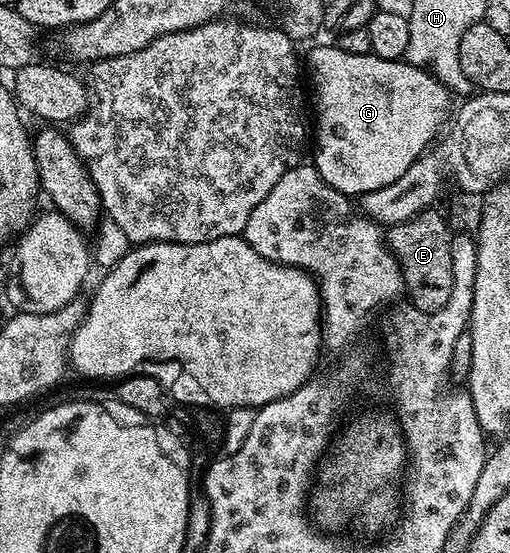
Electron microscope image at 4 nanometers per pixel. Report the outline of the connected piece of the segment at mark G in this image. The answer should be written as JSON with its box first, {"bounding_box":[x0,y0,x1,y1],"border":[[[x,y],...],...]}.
{"bounding_box":[305,44,453,196],"border":[[[338,44],[315,46],[312,48],[307,62],[305,58],[305,74],[306,77],[307,74],[311,77],[311,90],[309,86],[310,97],[311,94],[315,97],[315,110],[313,106],[313,142],[315,138],[315,159],[313,159],[313,165],[315,171],[325,180],[325,184],[337,188],[341,193],[348,196],[362,196],[373,192],[377,188],[385,188],[385,184],[393,184],[397,180],[397,176],[402,176],[425,153],[428,147],[440,137],[441,131],[444,129],[445,123],[453,110],[453,105],[451,106],[453,95],[448,90],[447,85],[444,82],[438,82],[435,76],[428,73],[427,70],[422,70],[419,66],[410,66],[405,60],[390,62],[389,60],[381,60],[372,53],[353,56],[349,52],[342,50]]]}

